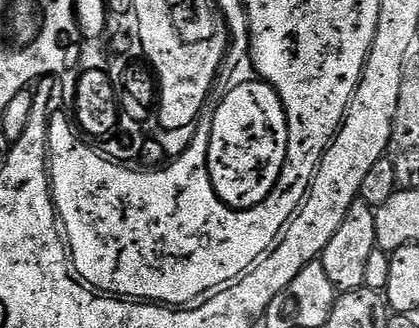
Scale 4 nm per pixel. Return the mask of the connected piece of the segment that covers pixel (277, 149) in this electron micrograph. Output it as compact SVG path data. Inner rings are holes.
M252 79L233 88L213 111L207 168L222 203L236 209L256 207L271 195L288 156L289 129L283 102L270 84Z

